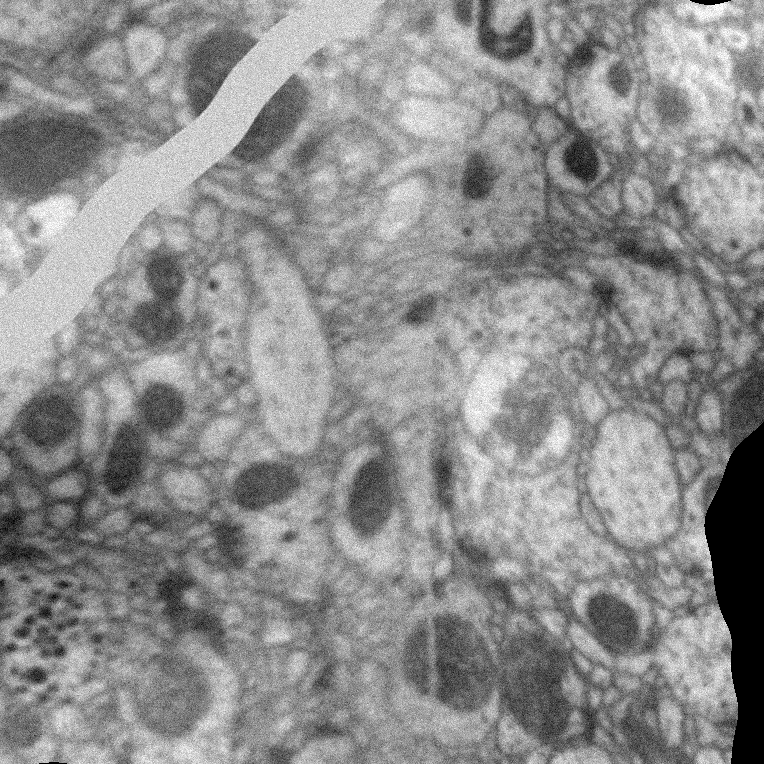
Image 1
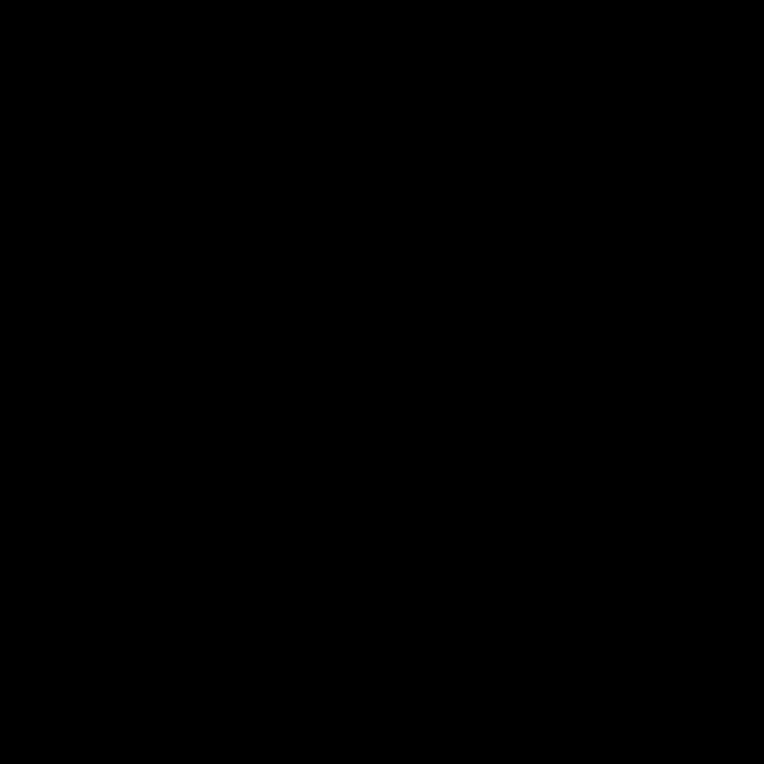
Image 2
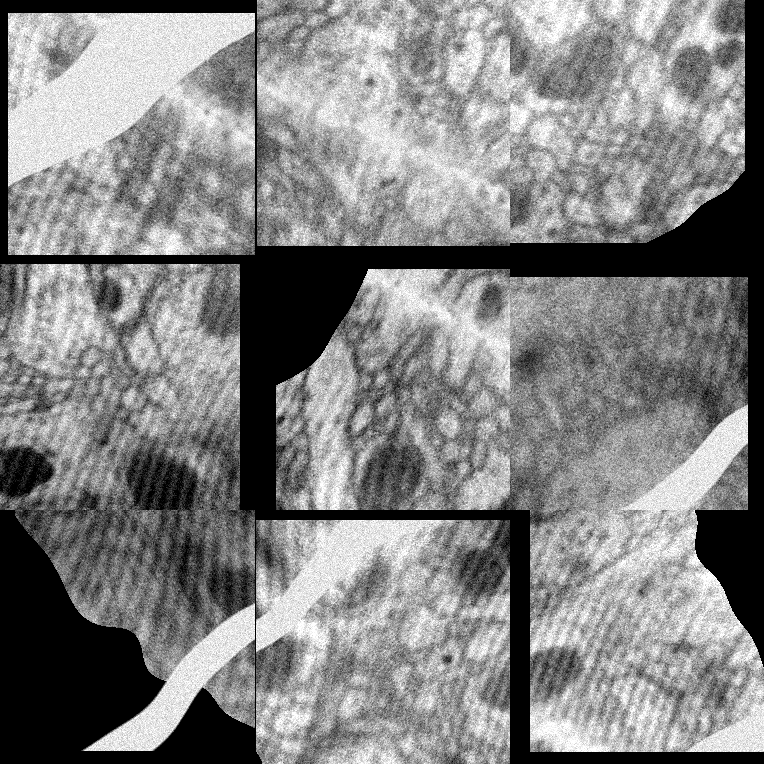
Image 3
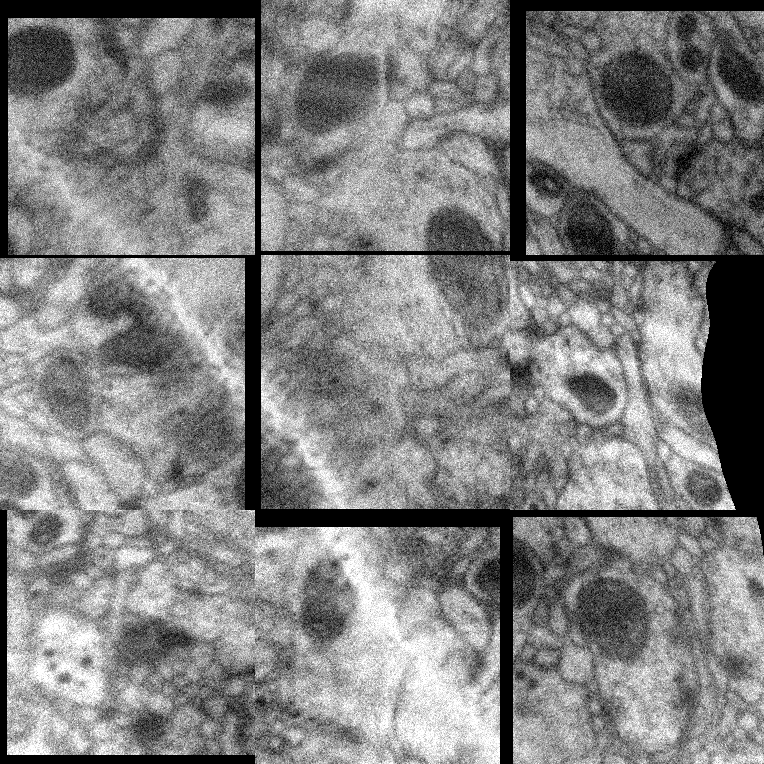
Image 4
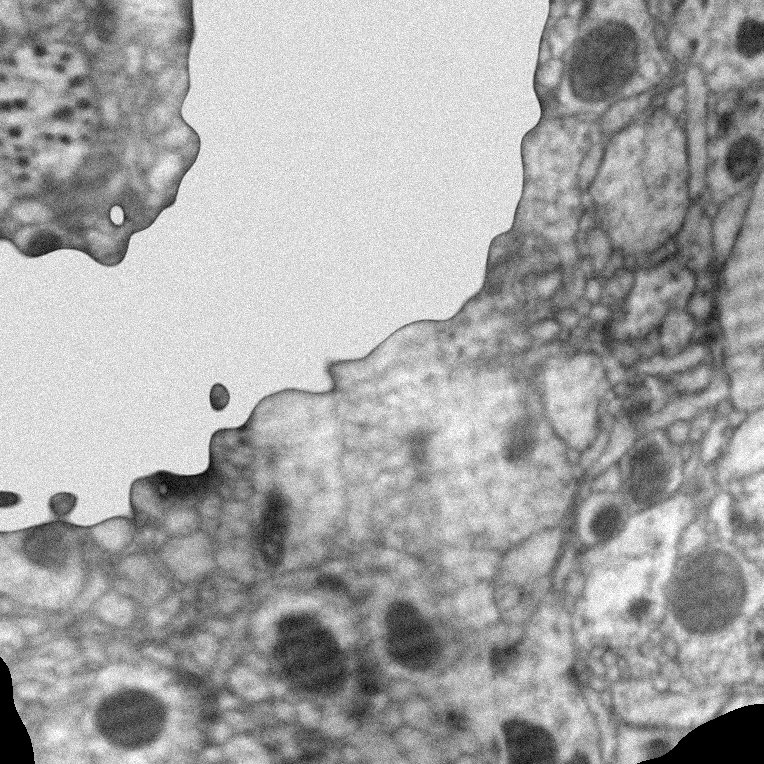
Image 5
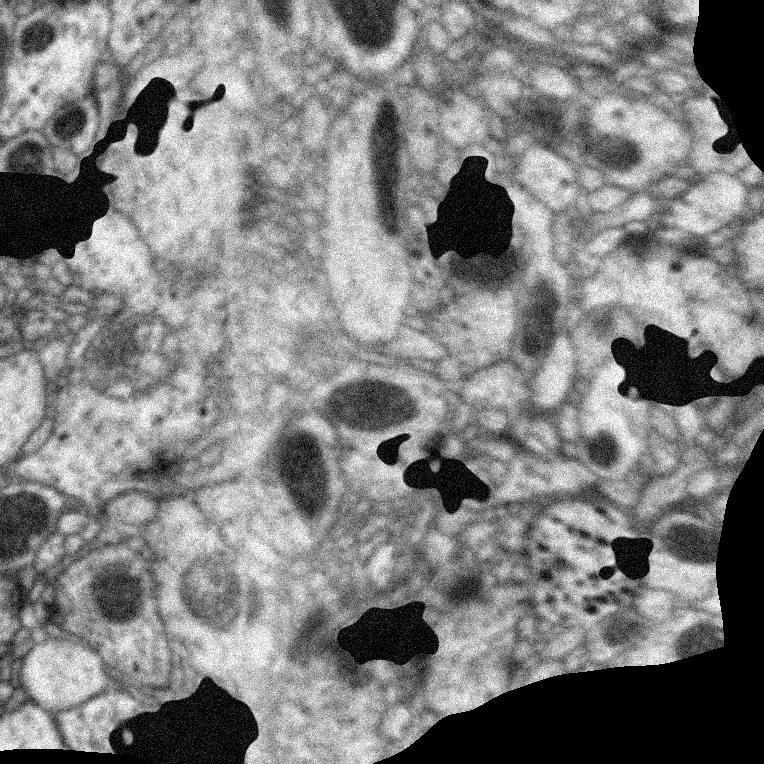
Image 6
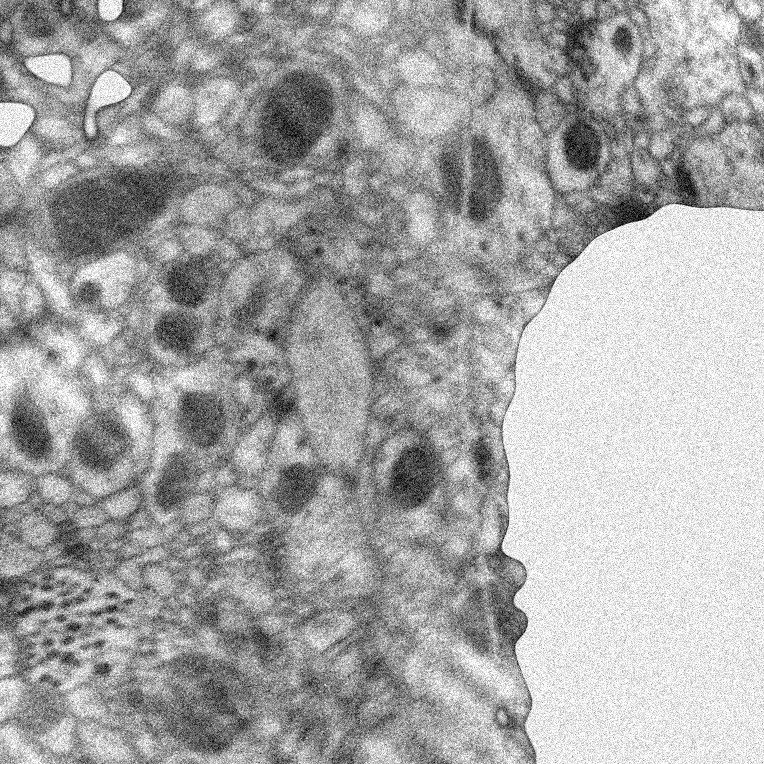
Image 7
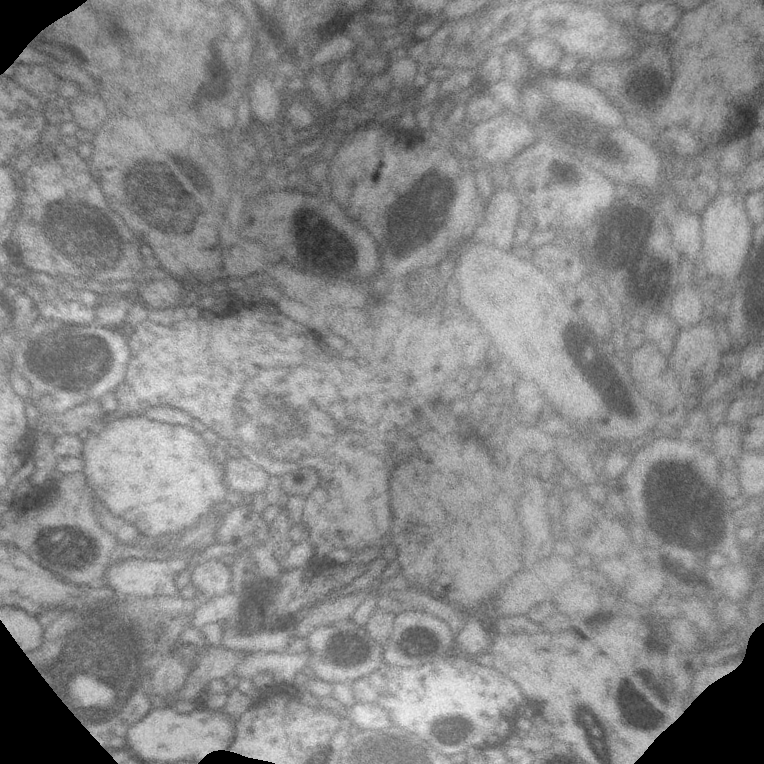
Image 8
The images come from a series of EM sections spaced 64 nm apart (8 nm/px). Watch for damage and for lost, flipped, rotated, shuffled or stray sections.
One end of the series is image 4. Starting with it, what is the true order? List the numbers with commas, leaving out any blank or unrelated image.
4, 3, 5, 6, 8, 1, 7

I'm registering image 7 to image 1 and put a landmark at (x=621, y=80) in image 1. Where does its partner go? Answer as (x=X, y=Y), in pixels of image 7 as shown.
(x=623, y=54)

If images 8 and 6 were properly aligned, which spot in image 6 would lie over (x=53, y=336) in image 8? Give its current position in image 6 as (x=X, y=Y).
(x=21, y=546)

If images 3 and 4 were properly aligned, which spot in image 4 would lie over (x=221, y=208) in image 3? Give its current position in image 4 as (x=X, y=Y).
(x=112, y=548)

